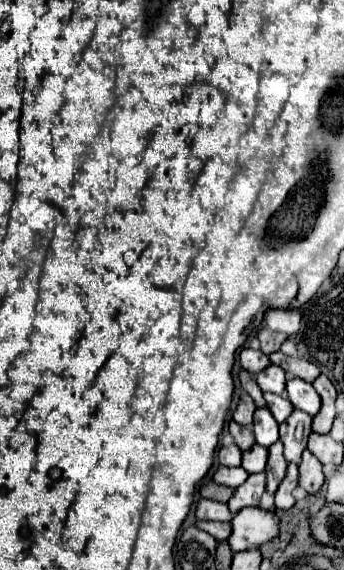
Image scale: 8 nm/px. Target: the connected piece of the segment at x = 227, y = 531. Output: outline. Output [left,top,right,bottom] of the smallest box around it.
[197,521,231,541]

